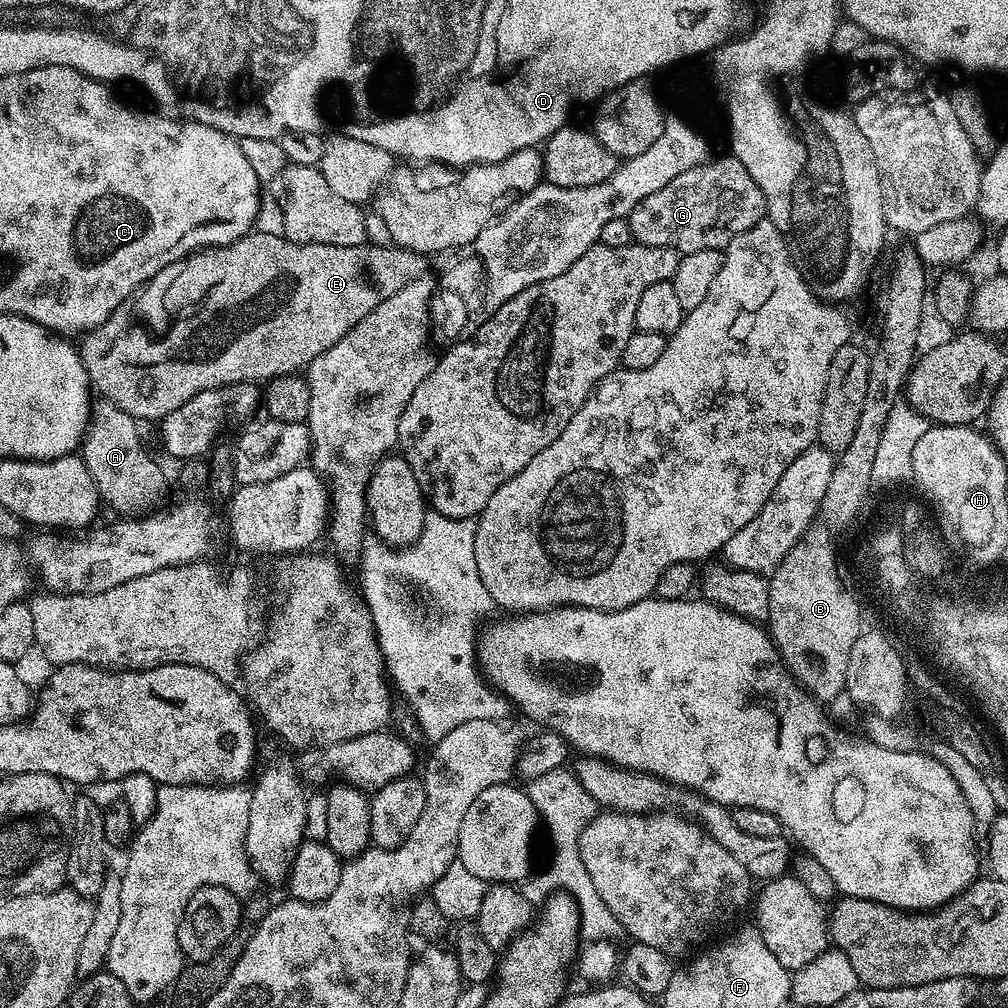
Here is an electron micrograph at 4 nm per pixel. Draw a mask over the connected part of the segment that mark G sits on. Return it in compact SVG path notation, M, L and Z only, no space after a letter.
M725 154L717 160L715 157L709 159L707 164L699 164L686 170L686 174L678 174L678 178L670 178L670 182L662 186L662 190L654 190L654 194L642 198L642 202L638 202L627 219L635 243L675 248L683 254L707 248L723 249L729 240L765 219L767 210L768 203L764 200L762 190L754 182L754 178L750 178L746 166L742 166L742 162L738 162L735 156Z

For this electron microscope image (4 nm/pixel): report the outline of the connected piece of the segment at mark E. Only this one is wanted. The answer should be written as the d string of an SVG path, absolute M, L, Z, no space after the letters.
M251 231L247 236L238 238L234 242L229 243L232 250L228 250L230 258L230 268L226 274L226 284L224 280L214 284L214 292L204 296L204 298L194 298L194 296L186 296L186 290L178 290L174 292L172 288L170 292L170 308L172 308L172 326L170 330L160 328L160 332L166 336L164 340L148 340L142 332L138 332L134 326L130 326L130 320L126 318L126 305L118 306L118 310L114 310L110 314L110 318L106 322L102 322L102 326L93 328L91 332L83 333L81 344L78 344L80 361L84 363L84 369L88 375L88 383L93 389L100 391L99 395L106 398L110 402L114 402L122 410L126 410L126 414L136 417L137 421L153 420L159 422L165 416L169 416L174 410L178 410L178 406L182 406L186 402L190 402L190 398L194 398L198 394L202 394L211 388L227 388L234 384L256 384L257 382L267 382L273 380L275 376L285 378L291 377L299 370L307 369L310 362L314 362L314 358L318 358L318 354L322 354L326 350L330 350L330 346L334 346L343 338L349 330L355 326L359 320L366 318L366 314L370 314L370 310L374 310L374 306L378 306L386 298L390 298L390 294L396 294L398 290L402 290L402 286L406 286L406 282L412 282L414 278L425 275L428 269L427 255L422 252L412 252L409 248L398 248L395 246L381 246L371 242L365 242L358 246L326 246L325 244L295 244L289 240L287 236L275 236L274 234L262 234L258 231Z

